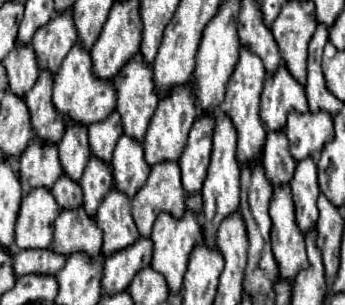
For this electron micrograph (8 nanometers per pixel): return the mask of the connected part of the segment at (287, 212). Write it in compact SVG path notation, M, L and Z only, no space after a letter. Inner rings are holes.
M289 185L275 189L269 215L273 221L271 243L275 261L279 265L279 273L283 273L283 277L287 277L287 281L293 283L295 273L299 273L299 269L307 265L307 255L303 235L295 225L295 209Z

